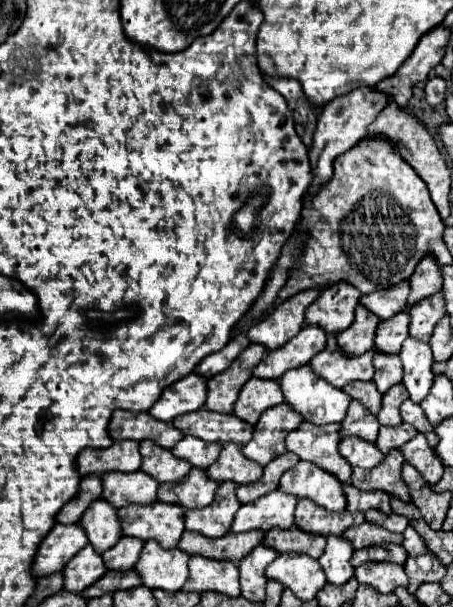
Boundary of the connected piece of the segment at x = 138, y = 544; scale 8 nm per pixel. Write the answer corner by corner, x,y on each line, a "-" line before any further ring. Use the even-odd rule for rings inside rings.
122,537
112,549
108,549
102,559
108,571
130,571
134,563
138,561
138,555
142,551
142,541
134,537
-
112,563
130,563
130,565
112,565

